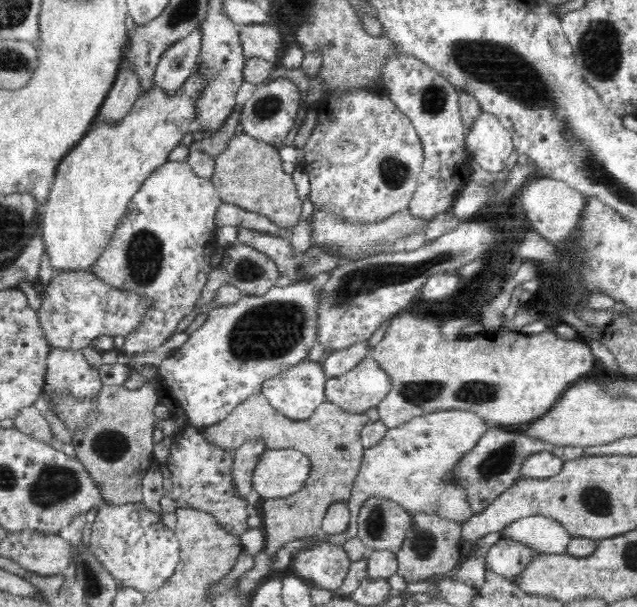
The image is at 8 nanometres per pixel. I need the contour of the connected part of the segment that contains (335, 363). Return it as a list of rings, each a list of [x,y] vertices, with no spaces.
[[[362,341],[352,344],[348,348],[333,351],[322,363],[324,375],[330,379],[347,373],[364,361],[364,358],[370,356],[372,350],[368,341]]]

